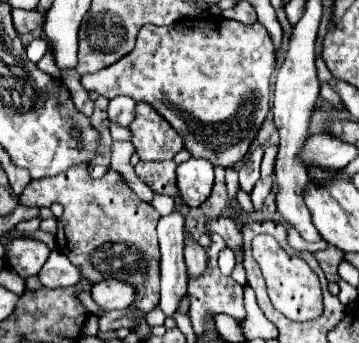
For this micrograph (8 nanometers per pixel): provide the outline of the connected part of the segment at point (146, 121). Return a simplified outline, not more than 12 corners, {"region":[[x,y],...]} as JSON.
{"region":[[146,102],[128,126],[140,160],[172,160],[182,136]]}

